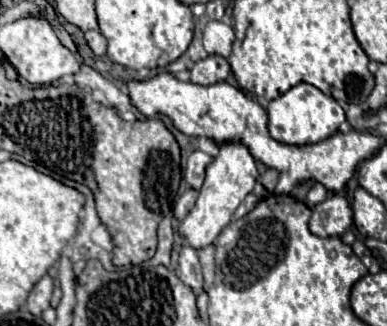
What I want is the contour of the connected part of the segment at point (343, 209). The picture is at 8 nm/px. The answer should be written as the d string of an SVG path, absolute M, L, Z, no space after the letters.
M329 196L313 208L309 228L315 236L343 236L353 224L353 210L343 196Z

